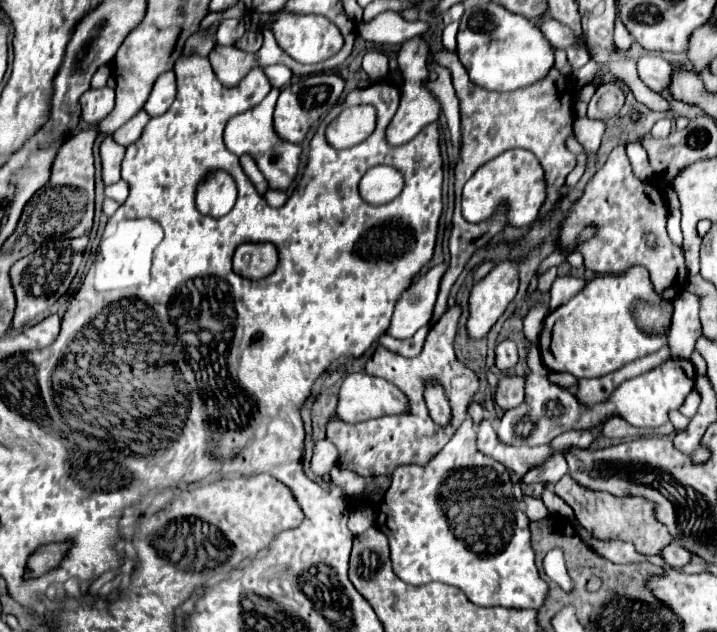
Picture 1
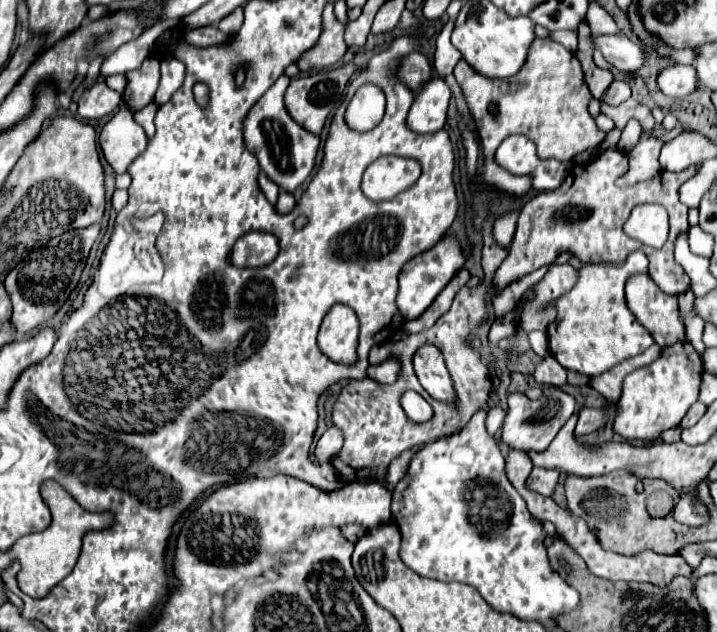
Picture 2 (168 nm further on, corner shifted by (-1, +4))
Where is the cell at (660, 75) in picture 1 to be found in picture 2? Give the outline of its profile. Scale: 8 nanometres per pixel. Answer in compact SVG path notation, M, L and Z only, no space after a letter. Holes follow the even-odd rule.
M671 64L657 76L657 86L665 96L681 98L697 90L699 80L695 74L695 68L683 66L683 64Z

